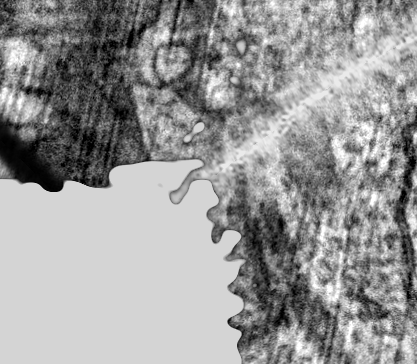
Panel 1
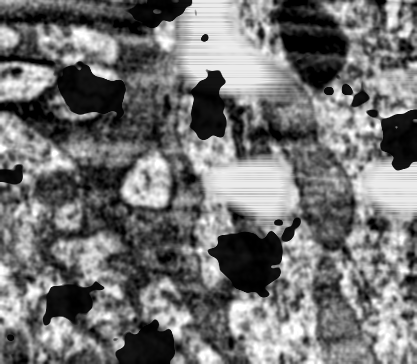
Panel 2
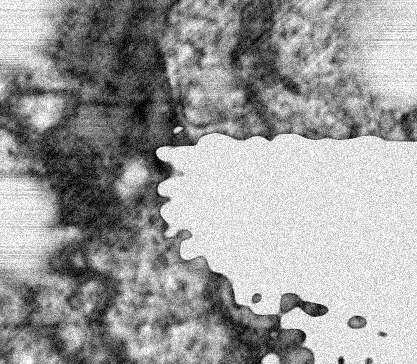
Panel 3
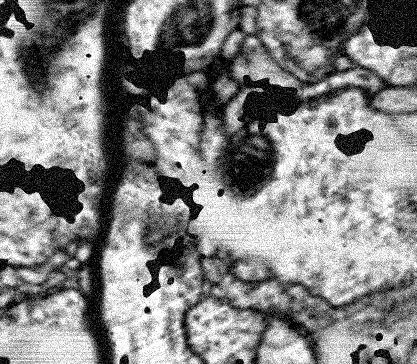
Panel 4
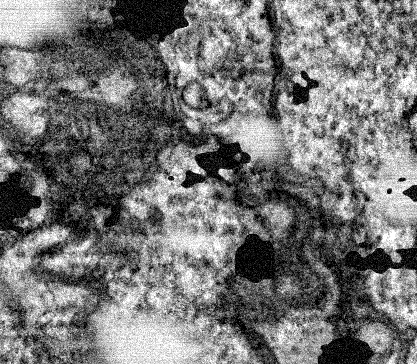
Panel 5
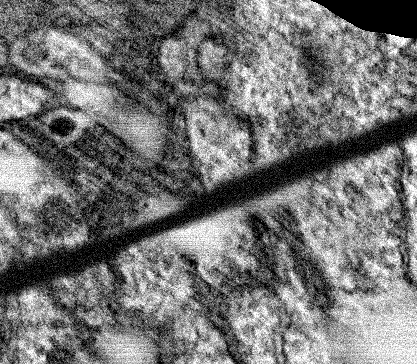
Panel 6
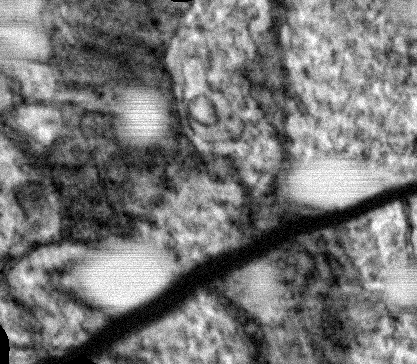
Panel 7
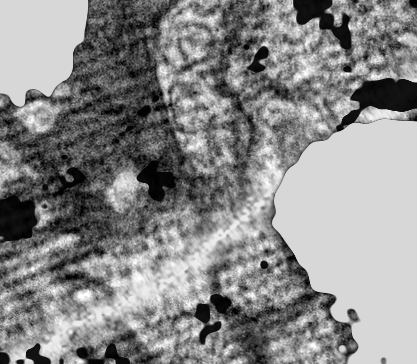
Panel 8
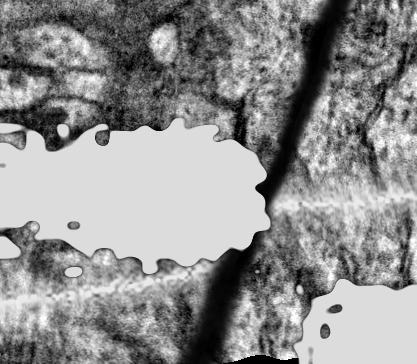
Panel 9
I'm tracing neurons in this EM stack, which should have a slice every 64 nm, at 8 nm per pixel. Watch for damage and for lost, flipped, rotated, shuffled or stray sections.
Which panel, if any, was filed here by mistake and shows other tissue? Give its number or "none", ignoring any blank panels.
4

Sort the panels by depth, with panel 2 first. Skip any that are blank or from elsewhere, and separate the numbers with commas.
2, 9, 6, 1, 8, 3, 7, 5

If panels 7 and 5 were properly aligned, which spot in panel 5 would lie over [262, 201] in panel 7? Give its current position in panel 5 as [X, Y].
[250, 178]

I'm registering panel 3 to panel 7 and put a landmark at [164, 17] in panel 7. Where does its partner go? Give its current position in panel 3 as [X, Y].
[157, 5]

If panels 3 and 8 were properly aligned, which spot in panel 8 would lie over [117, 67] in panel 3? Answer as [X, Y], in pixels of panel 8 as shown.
[108, 73]

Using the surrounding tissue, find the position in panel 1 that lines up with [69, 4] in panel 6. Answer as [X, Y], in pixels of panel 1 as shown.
[30, 11]

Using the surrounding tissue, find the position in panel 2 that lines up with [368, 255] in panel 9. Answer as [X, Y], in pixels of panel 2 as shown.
[376, 267]

